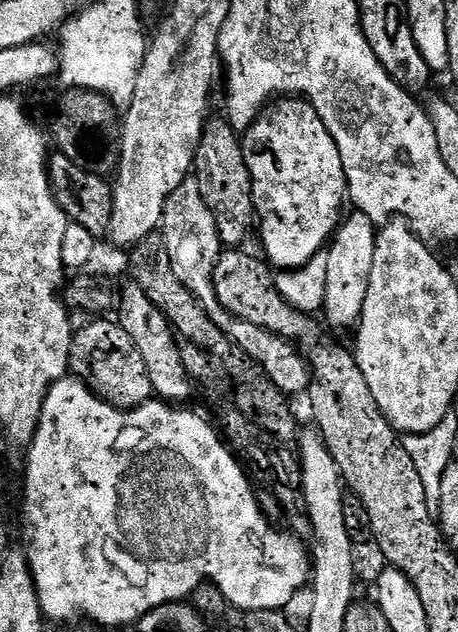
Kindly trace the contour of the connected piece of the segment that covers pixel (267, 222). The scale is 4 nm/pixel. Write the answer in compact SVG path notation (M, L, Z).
M276 98L265 107L256 120L243 133L242 143L246 166L252 179L252 207L258 217L258 232L264 243L263 255L276 270L303 267L319 252L325 251L342 220L340 207L346 204L348 179L342 166L342 154L326 130L314 106L303 98Z

